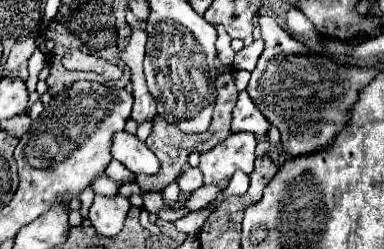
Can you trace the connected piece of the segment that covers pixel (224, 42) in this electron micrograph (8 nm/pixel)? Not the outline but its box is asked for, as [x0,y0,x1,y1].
[216,25,235,66]

